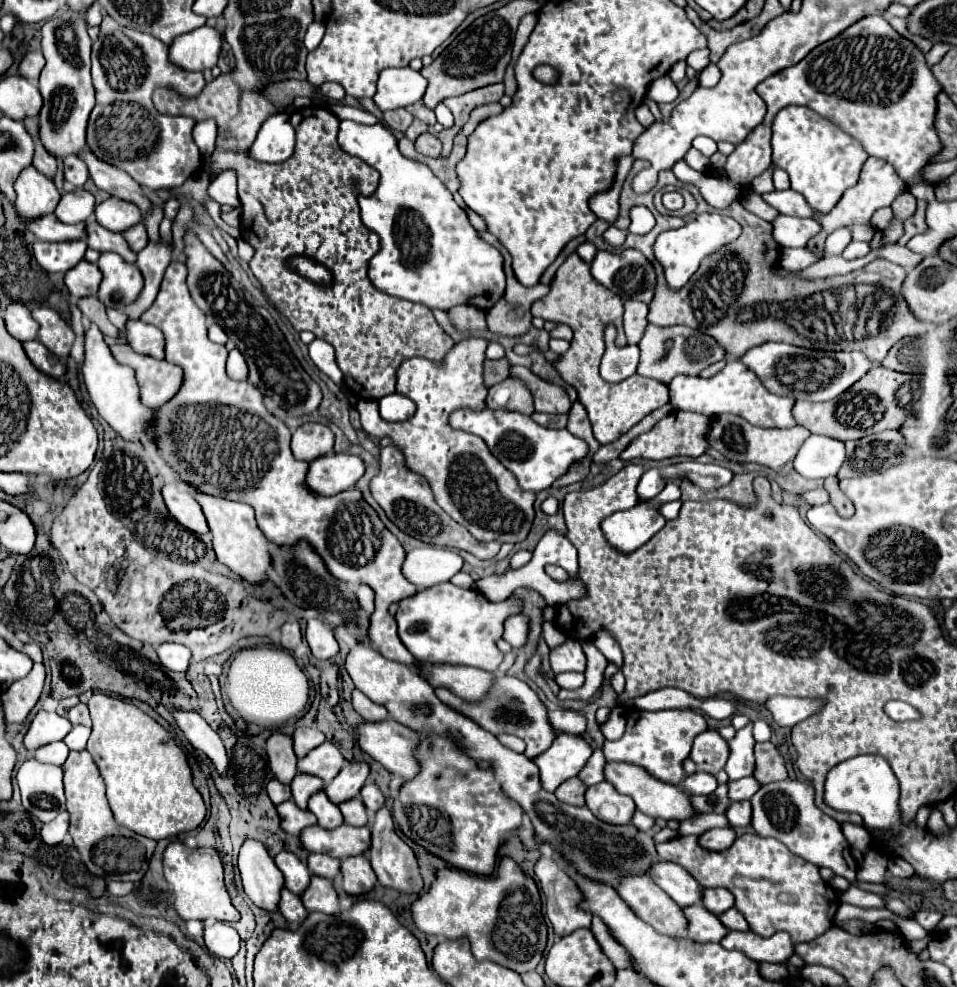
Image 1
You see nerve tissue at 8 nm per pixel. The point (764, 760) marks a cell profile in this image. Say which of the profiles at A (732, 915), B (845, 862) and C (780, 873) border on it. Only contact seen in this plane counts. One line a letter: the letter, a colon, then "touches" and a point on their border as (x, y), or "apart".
A: apart
B: touches (774, 781)
C: apart

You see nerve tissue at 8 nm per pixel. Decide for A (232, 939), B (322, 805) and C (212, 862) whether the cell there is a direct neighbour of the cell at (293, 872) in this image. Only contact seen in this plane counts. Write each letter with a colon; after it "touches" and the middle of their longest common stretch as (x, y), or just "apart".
A: apart
B: apart
C: apart

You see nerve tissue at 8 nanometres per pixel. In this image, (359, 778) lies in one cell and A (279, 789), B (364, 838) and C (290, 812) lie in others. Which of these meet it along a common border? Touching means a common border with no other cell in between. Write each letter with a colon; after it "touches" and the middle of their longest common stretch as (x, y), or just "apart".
A: apart
B: apart
C: apart

